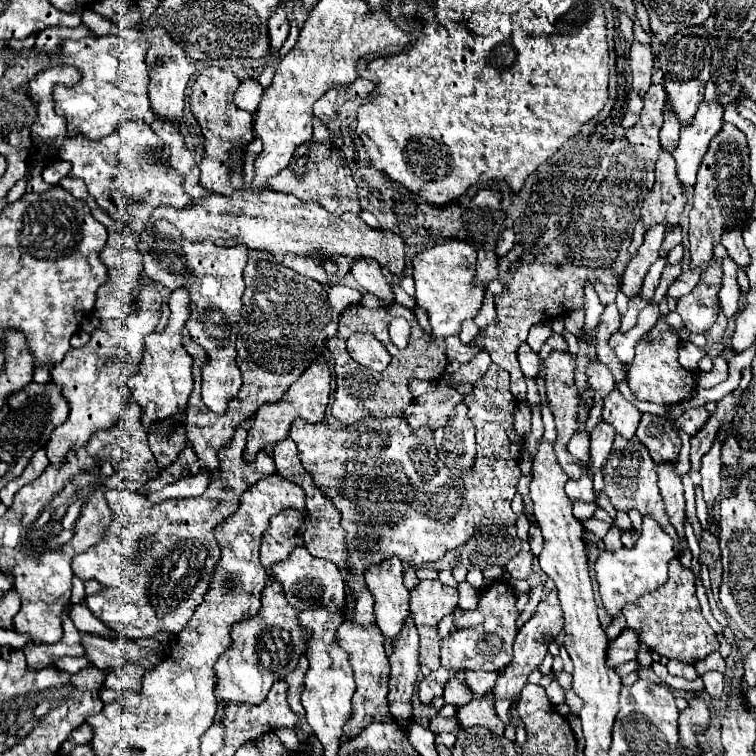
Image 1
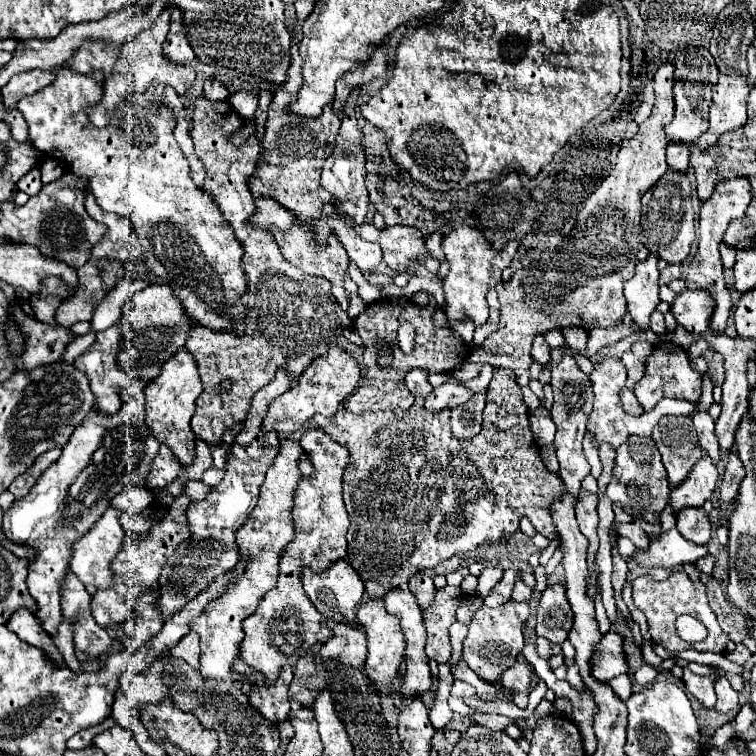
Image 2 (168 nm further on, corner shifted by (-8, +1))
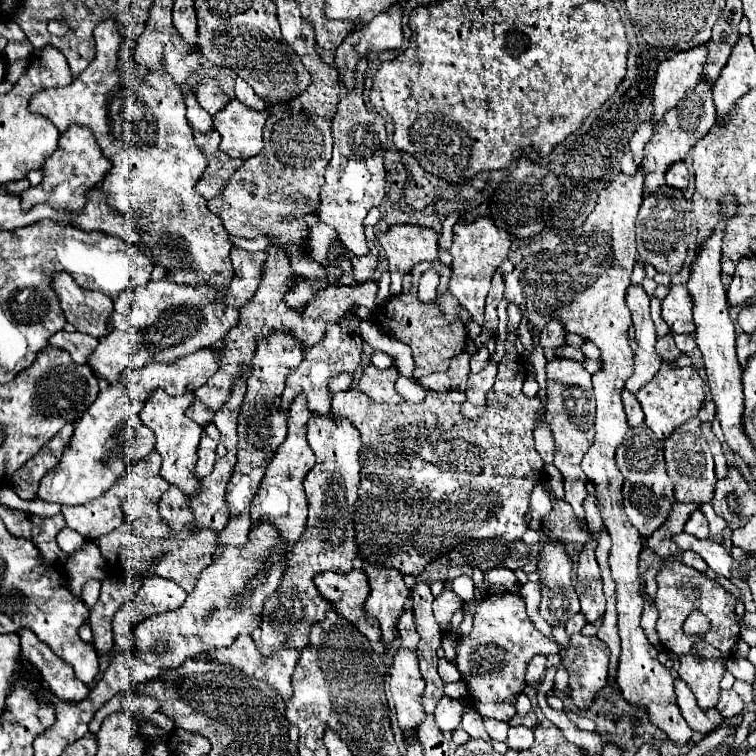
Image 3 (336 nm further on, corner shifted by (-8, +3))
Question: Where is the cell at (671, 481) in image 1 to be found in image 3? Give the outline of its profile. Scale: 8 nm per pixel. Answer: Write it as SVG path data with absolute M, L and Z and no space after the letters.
M694 511L694 513L690 515L684 531L690 533L690 535L694 535L694 537L698 537L698 539L706 539L706 537L708 537L708 521L706 521L706 517L702 515L702 511Z

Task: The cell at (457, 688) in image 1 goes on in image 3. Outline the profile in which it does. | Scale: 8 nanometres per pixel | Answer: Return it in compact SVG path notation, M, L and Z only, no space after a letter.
M460 679L458 683L445 685L444 693L449 697L464 697L468 694L468 687L464 687L464 681Z

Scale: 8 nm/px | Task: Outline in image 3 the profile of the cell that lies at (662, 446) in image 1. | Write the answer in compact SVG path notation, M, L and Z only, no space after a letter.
M690 419L670 439L664 441L664 455L666 455L666 469L668 475L676 487L676 499L680 503L692 503L696 507L702 507L704 503L710 503L716 489L716 473L714 463L710 455L710 447L700 431L700 419Z

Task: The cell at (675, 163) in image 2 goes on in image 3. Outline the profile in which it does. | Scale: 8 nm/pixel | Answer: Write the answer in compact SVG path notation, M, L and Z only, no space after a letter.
M674 163L670 171L666 173L666 183L678 191L686 191L688 187L688 169L684 163Z

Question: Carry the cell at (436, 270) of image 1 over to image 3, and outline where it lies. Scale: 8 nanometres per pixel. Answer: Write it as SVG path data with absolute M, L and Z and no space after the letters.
M476 217L472 223L458 223L454 227L454 243L452 243L452 279L450 279L450 293L458 299L458 303L470 313L472 321L484 321L484 299L490 289L492 273L498 265L508 257L512 235L504 229L498 229L490 217Z

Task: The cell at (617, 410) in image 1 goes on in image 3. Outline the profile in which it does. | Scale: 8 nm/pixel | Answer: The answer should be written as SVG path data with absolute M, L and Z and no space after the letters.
M624 391L622 401L624 401L624 411L626 411L628 425L642 425L644 415L642 415L642 407L640 407L638 399L634 395L630 395L630 391Z

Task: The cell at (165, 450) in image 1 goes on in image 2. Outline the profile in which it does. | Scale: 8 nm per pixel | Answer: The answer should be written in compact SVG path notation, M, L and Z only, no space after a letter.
M162 445L160 447L160 453L154 461L154 471L150 471L148 479L146 479L146 485L148 489L164 489L170 481L174 481L182 471L182 465L180 461L172 455L170 447Z

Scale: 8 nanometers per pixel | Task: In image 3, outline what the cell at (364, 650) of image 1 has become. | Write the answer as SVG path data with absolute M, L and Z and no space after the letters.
M364 561L362 567L370 579L372 589L370 597L364 603L364 609L370 617L380 621L382 643L390 647L398 639L394 633L394 623L410 597L410 589L404 585L402 573L398 569L374 567L368 561Z

